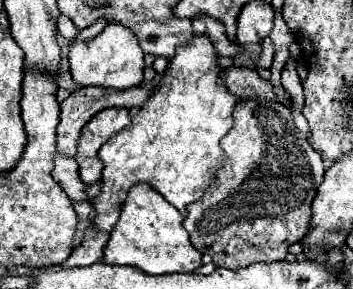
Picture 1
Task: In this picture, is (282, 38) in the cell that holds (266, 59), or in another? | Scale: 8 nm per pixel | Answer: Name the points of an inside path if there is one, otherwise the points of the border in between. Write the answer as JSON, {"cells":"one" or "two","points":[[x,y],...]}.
{"cells":"two","points":[[270,36],[276,50],[274,63],[272,63],[272,67],[270,67],[270,70]]}

